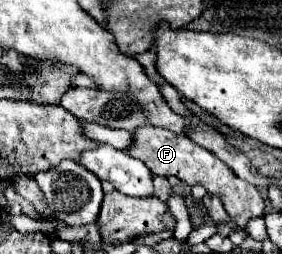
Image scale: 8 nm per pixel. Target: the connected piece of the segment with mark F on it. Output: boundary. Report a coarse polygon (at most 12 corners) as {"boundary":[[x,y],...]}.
{"boundary":[[143,125],[125,149],[155,175],[217,195],[241,227],[257,187],[185,135]]}

